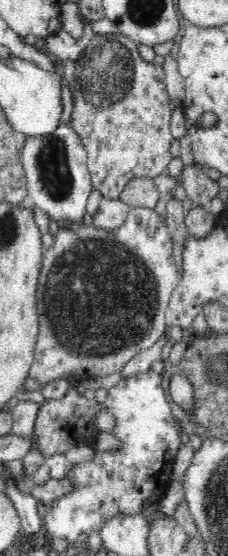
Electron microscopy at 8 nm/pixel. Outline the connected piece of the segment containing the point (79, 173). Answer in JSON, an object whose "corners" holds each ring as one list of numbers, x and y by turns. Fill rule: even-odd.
{"corners":[[60,122,48,135,27,136,22,149,23,171,27,179,28,202,45,211,50,220,80,222,86,211,92,182,87,166,87,152,71,124]]}

